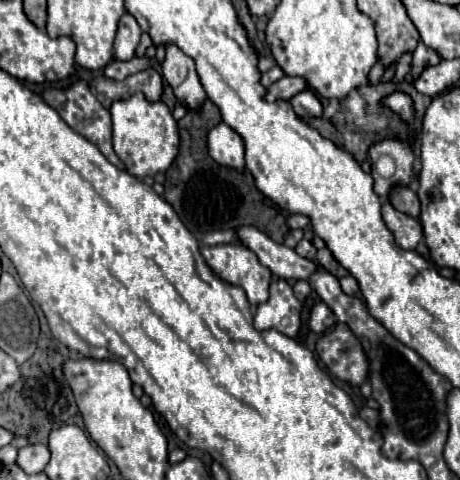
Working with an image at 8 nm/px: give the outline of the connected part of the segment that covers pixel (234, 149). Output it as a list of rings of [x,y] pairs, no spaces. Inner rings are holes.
[[[217,124],[209,136],[207,136],[207,146],[209,146],[209,156],[227,168],[235,168],[237,172],[245,170],[245,146],[243,138],[231,130],[227,124]]]

